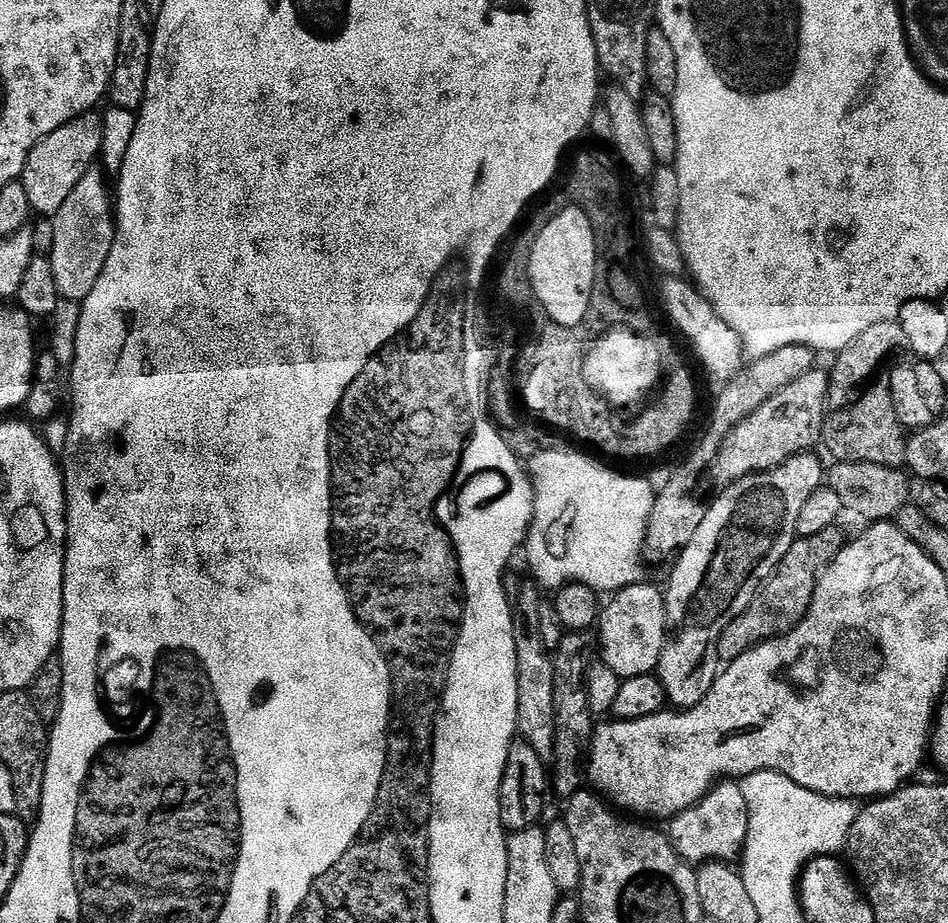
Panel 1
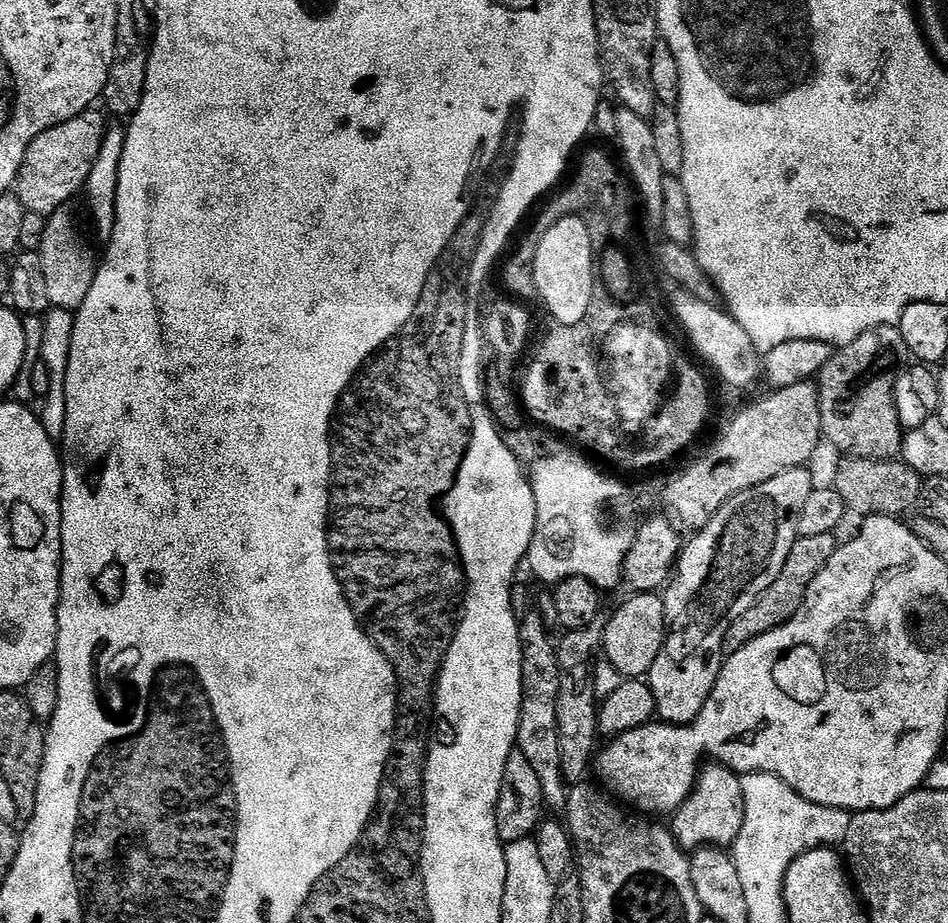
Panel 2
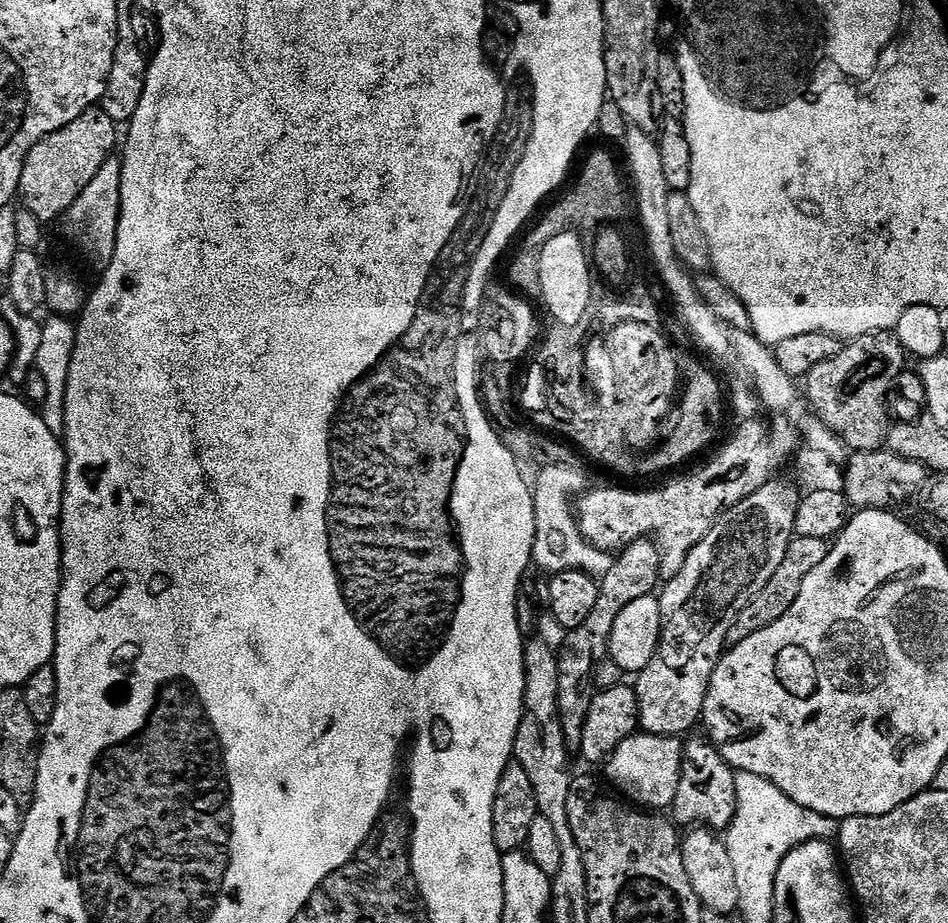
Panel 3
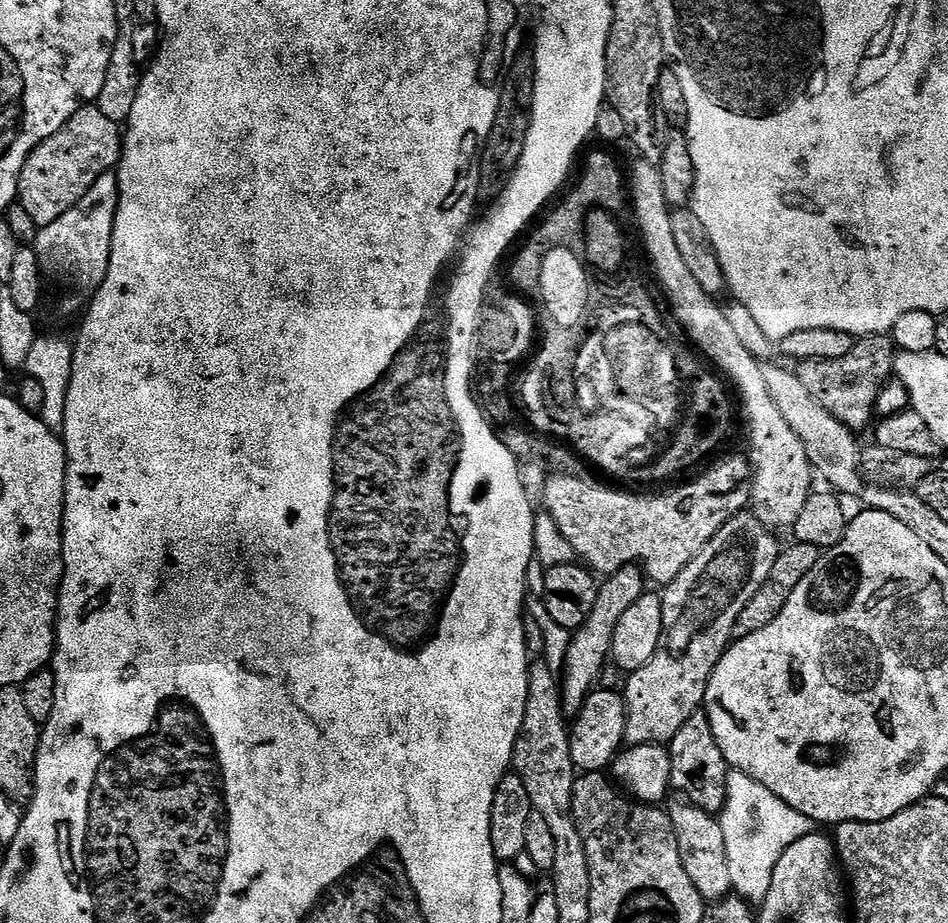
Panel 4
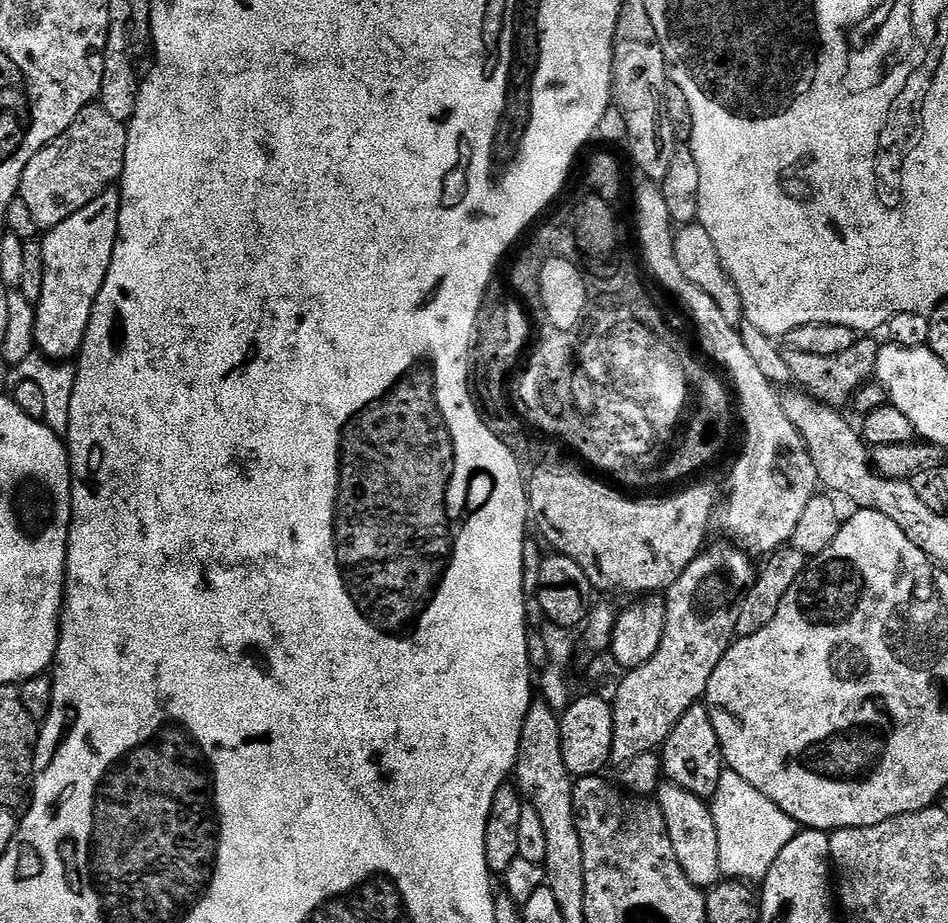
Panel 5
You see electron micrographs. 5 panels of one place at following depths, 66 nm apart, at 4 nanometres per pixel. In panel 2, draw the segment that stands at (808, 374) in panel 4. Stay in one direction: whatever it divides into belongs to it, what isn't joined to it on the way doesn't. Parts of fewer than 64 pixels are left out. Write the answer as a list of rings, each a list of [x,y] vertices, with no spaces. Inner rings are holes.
[[[883,324],[880,328],[872,328],[869,332],[864,332],[858,338],[854,338],[854,342],[837,347],[833,351],[832,357],[822,366],[818,379],[815,381],[816,393],[818,394],[818,402],[820,403],[820,431],[823,439],[828,440],[837,448],[838,451],[844,452],[845,457],[853,460],[895,460],[900,455],[900,446],[904,441],[905,429],[900,427],[900,419],[896,416],[896,407],[894,406],[894,398],[892,397],[892,387],[896,381],[896,377],[904,371],[909,363],[910,357],[908,347],[902,338],[899,327],[891,324]]]

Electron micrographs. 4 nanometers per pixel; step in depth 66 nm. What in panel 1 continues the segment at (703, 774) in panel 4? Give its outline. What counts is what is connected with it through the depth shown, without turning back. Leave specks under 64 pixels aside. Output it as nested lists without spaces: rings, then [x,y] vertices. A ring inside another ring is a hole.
[[[725,779],[712,787],[697,804],[671,817],[671,824],[672,848],[687,864],[699,866],[707,864],[709,860],[739,861],[744,851],[746,834],[750,830],[746,794],[742,794],[740,784],[735,779]]]

